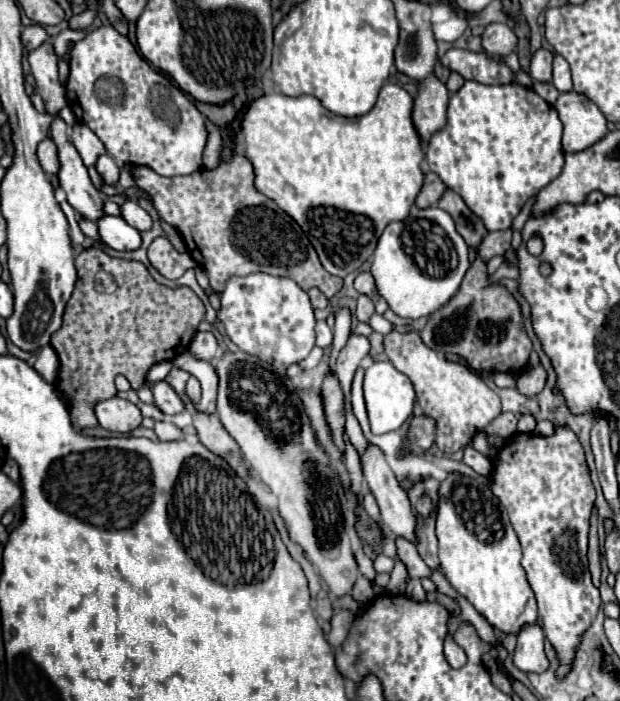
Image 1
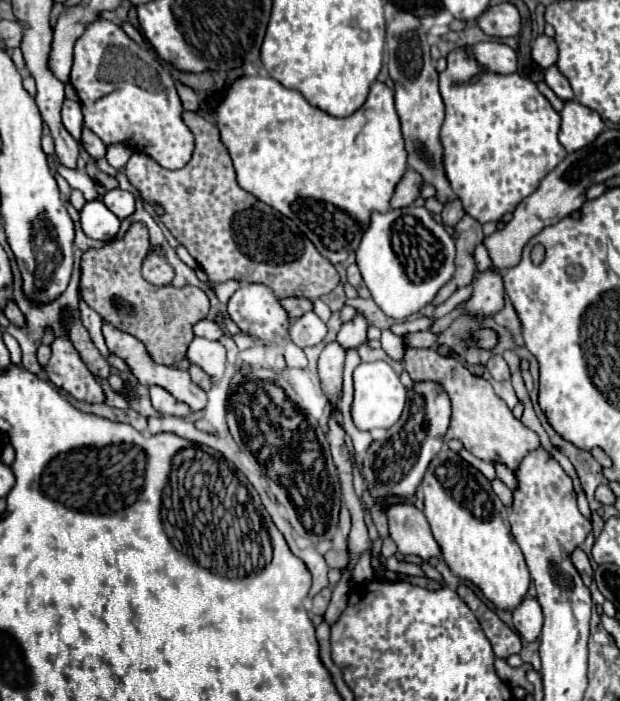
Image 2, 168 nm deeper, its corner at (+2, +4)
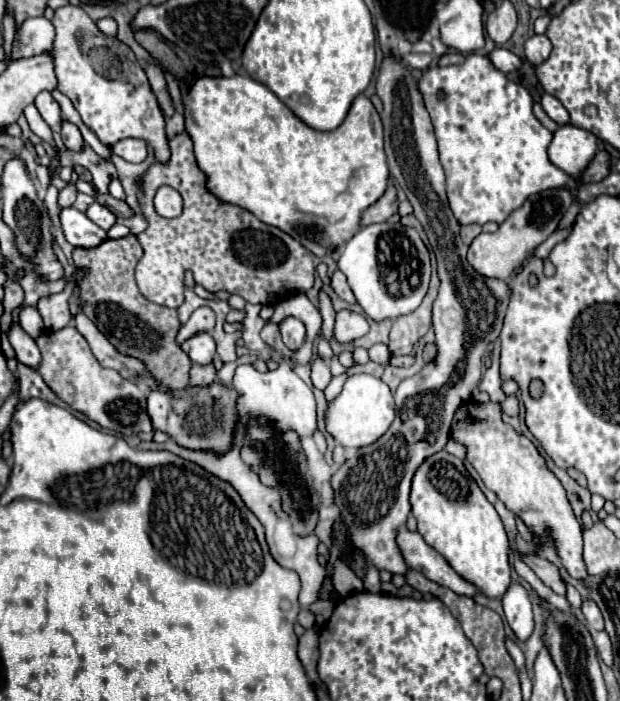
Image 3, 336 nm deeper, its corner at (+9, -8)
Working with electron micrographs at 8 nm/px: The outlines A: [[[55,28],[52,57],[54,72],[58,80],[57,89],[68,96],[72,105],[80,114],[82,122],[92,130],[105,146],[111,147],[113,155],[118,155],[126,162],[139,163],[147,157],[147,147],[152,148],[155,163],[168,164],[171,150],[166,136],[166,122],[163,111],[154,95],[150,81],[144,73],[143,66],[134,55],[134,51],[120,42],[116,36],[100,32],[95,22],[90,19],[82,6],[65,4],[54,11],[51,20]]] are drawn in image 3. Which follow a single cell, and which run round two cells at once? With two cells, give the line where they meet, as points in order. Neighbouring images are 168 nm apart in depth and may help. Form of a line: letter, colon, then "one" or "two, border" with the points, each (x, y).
A: two, border (147, 146), (140, 139), (125, 138), (118, 140), (111, 147)

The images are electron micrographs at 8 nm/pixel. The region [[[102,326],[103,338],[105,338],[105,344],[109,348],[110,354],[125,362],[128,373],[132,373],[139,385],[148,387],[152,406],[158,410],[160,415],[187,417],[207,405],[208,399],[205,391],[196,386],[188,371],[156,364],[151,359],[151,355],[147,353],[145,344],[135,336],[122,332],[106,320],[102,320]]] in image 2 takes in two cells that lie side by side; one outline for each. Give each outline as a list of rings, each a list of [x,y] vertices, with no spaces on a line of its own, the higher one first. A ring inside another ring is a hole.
[[[102,320],[102,326],[103,338],[105,338],[105,344],[107,348],[109,348],[110,354],[117,356],[117,358],[125,362],[128,373],[132,373],[139,385],[145,387],[156,385],[165,388],[176,400],[188,404],[192,412],[200,411],[207,405],[208,399],[205,391],[199,386],[196,386],[193,380],[191,380],[188,371],[175,367],[170,368],[169,366],[164,366],[164,364],[156,364],[156,362],[151,359],[151,355],[147,353],[145,344],[140,342],[135,336],[127,334],[127,332],[122,332],[106,320]]]
[[[161,386],[148,387],[152,406],[158,410],[160,415],[171,415],[176,417],[187,417],[192,413],[188,404],[176,400],[173,395]]]

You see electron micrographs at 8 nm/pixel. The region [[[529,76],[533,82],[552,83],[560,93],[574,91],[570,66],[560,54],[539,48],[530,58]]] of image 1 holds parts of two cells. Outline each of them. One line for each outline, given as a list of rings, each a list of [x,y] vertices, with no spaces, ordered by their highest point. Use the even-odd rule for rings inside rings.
[[[539,48],[530,58],[529,76],[533,82],[552,83],[554,53],[545,48]]]
[[[554,53],[552,84],[560,93],[574,91],[570,66],[560,54]]]

